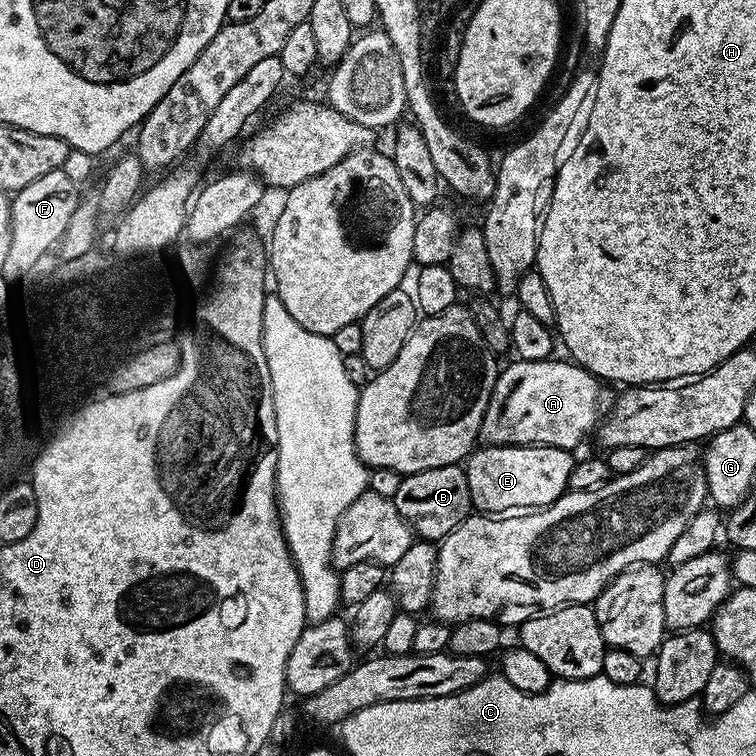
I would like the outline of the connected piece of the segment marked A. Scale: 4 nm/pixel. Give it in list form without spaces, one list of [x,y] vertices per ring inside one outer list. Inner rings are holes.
[[[549,358],[546,360],[521,360],[513,359],[513,364],[508,364],[499,369],[496,381],[494,382],[494,390],[490,394],[490,402],[486,406],[486,414],[480,423],[479,443],[484,446],[526,446],[527,444],[545,444],[546,446],[554,446],[555,448],[566,448],[576,450],[576,447],[583,442],[584,439],[593,435],[594,429],[599,425],[602,419],[602,411],[600,412],[600,387],[601,381],[585,368],[573,362],[571,359],[556,360],[557,358]]]

